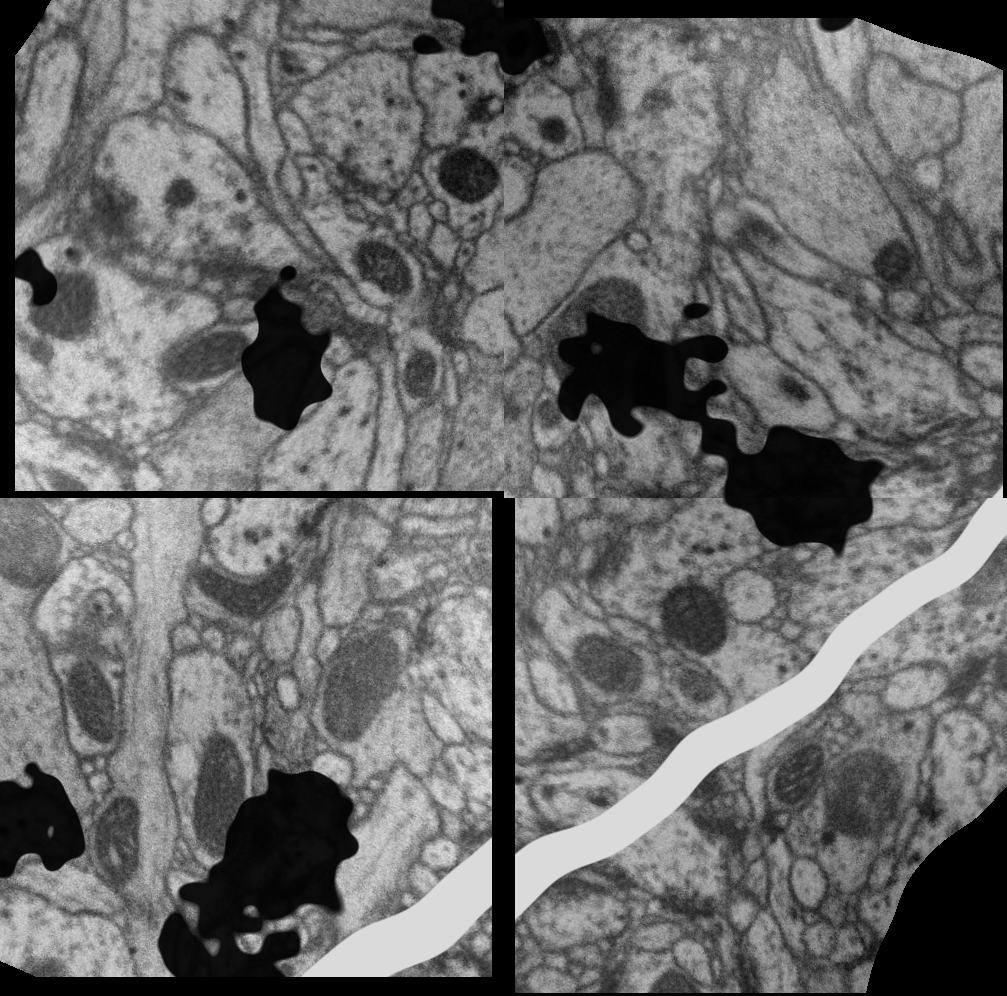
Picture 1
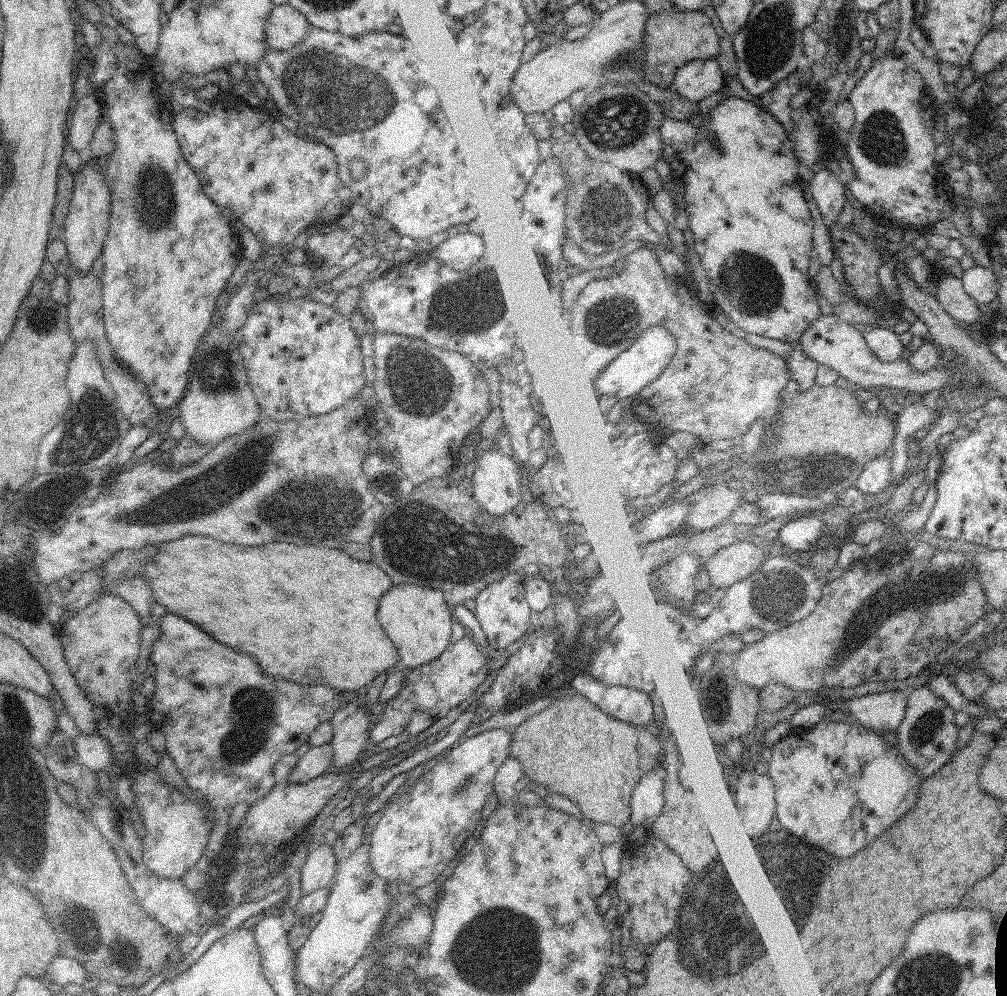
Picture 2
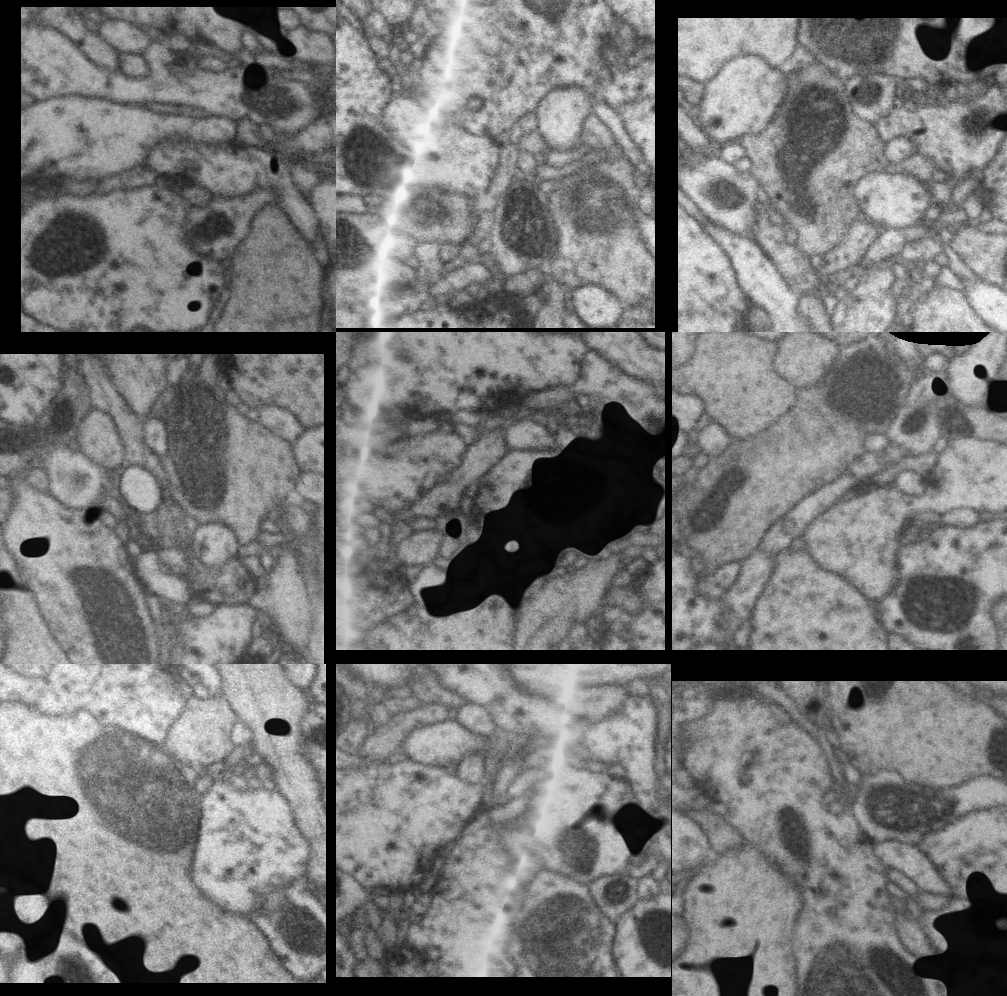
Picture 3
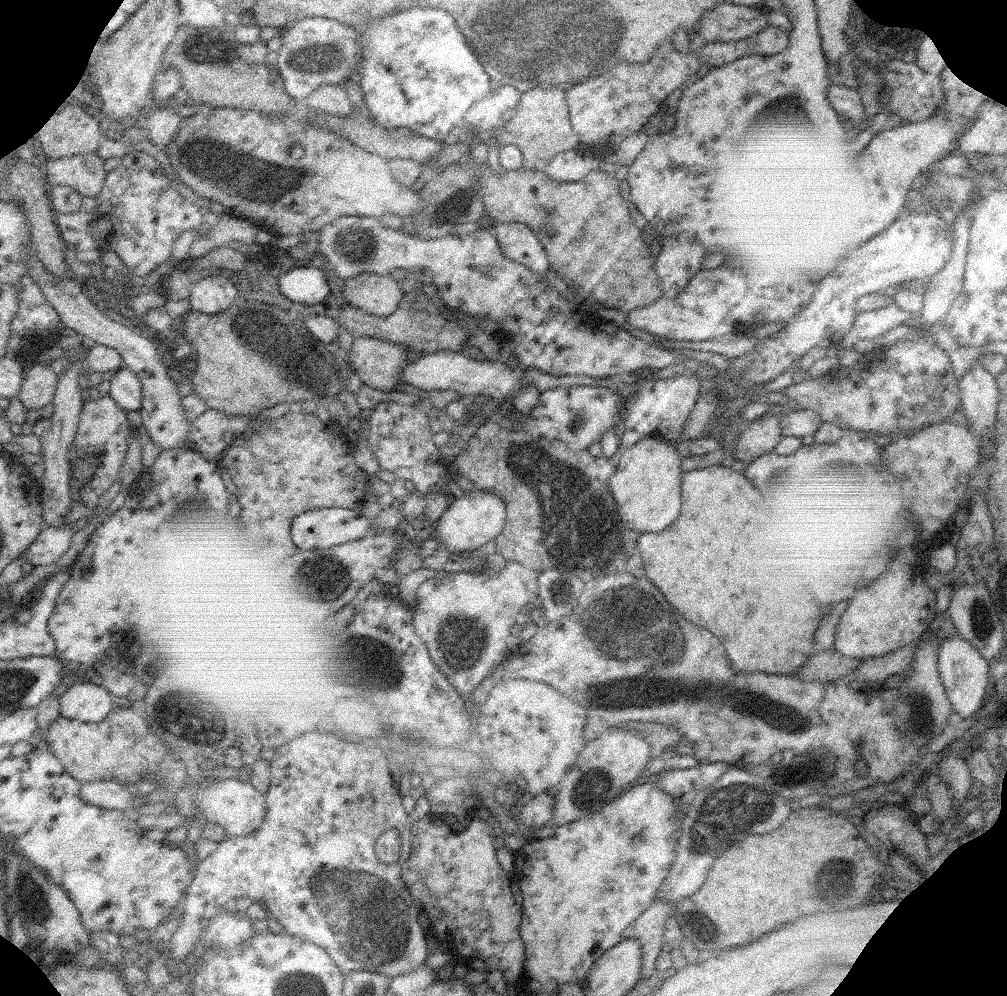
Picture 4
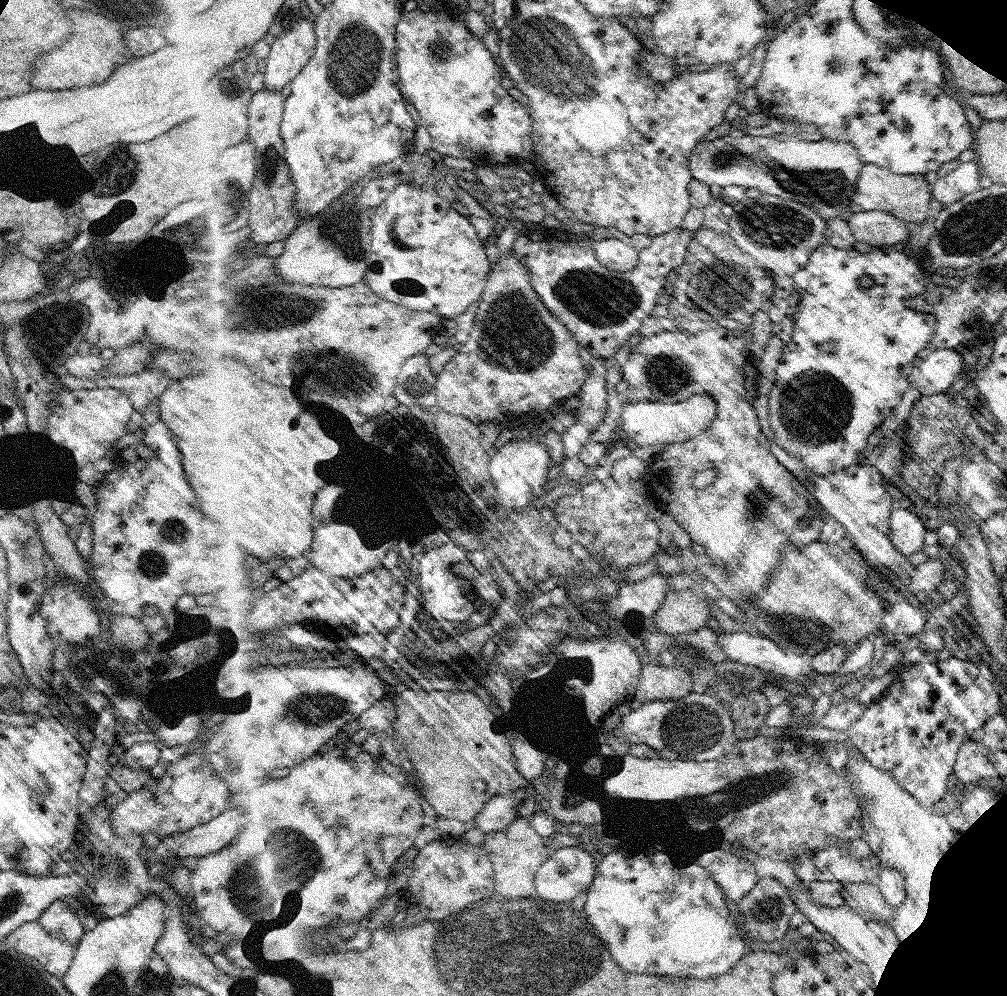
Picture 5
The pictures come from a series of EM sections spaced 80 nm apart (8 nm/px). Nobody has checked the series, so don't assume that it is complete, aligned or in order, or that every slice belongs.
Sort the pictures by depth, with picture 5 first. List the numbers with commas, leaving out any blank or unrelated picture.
5, 2, 4, 3, 1

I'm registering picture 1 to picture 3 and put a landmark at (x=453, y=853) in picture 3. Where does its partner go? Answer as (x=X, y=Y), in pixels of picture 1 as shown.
(x=942, y=445)

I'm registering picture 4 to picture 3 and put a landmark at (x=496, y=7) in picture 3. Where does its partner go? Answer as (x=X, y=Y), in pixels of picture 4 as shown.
(x=364, y=845)

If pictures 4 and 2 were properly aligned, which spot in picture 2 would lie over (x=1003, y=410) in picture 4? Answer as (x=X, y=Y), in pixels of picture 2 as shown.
(x=157, y=922)

